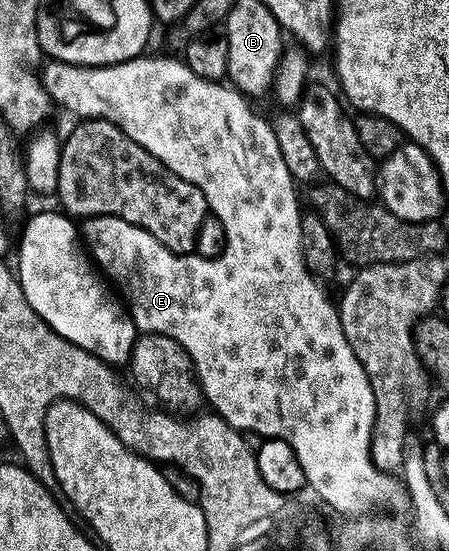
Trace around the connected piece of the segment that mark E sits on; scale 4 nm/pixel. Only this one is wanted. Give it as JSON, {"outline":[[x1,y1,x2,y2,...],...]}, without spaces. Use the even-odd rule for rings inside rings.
{"outline":[[148,56,132,57,117,65,98,66,71,65,65,61,48,59,43,62,44,69,39,70,40,82,43,83,45,91,52,96,53,102,59,108,61,105,62,108,77,113,77,118,80,119,99,119,119,125,120,130,126,135,130,135,130,139,134,139,134,143,146,147,146,151,150,151,150,155,154,155,163,165,170,167,170,171,174,171,174,175,194,183,194,187,198,187,198,191,202,191,211,216,222,219,222,227,226,227,228,242,223,255,214,259,172,253,166,246,159,245,154,239,154,235,150,235,150,231,126,223,126,219,90,217,83,222,82,241,91,260,99,266,103,276,113,286,117,285,115,288,141,334,168,337,171,341,177,341,187,351,204,392,204,400,209,406,212,404,211,412,215,416,224,418,226,424,234,426,235,429,241,430,245,434,257,433,257,438,260,439,288,441,290,447,294,447,294,451,298,455,298,463,302,463,307,488,309,490,312,488,330,508,337,509,340,513,348,513,349,518,357,518,360,514,371,513,373,510,403,510,402,507,405,508,406,505,403,480,399,476,384,473,372,462,372,428,374,427,376,404,374,403,374,391,370,387,370,379,366,375,362,363,358,363,358,355,354,355,354,351,342,331,339,308,334,304,333,298,331,301,324,294,325,286,313,277,302,259,302,227,300,226,302,208,300,209,300,201,296,198,298,185,293,181,290,171,286,171,286,162,282,159,282,151,278,151,278,139,274,135,271,124,267,120,263,121,248,106,251,105,249,98,245,97,240,90,232,88,231,84,202,79,198,75,194,75,194,71,190,71,190,67,185,65,183,60,176,58,175,61,172,57]]}

